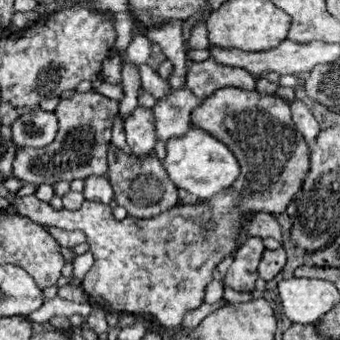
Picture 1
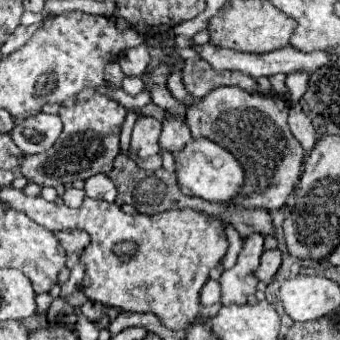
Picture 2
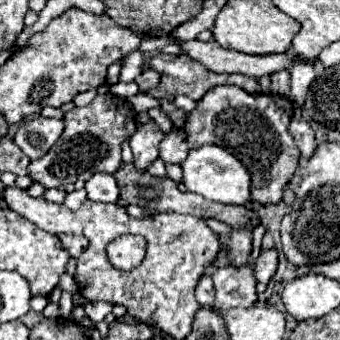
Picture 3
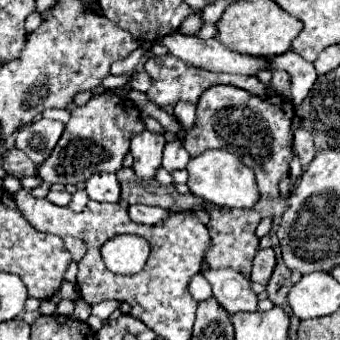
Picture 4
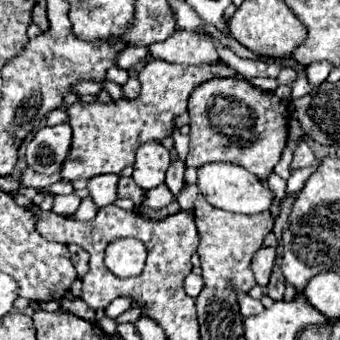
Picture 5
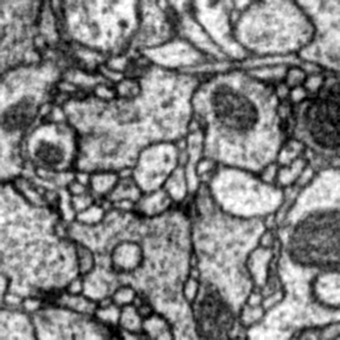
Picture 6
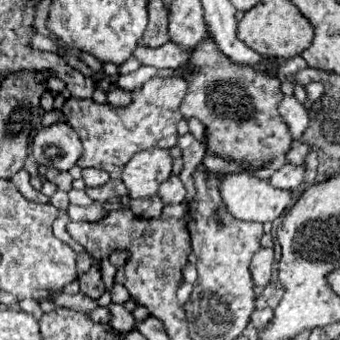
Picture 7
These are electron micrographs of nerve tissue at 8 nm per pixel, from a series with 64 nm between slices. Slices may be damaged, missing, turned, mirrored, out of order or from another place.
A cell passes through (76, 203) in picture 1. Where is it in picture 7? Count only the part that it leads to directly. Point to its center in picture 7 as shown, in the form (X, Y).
(95, 212)

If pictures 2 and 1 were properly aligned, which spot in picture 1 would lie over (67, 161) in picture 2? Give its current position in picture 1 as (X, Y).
(65, 161)

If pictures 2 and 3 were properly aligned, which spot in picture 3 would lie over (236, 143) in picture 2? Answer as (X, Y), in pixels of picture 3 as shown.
(236, 143)

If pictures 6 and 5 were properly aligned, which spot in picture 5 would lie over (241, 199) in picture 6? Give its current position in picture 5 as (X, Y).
(242, 200)

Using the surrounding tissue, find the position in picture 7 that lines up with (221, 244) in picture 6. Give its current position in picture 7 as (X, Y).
(224, 247)

